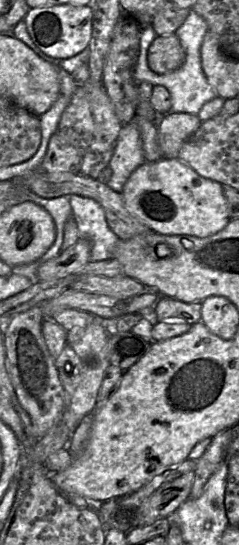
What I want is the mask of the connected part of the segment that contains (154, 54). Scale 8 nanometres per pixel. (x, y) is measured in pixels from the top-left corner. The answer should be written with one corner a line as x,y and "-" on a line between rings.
174,34
157,36
148,49
147,62
157,74
177,70
185,60
185,51
179,38

